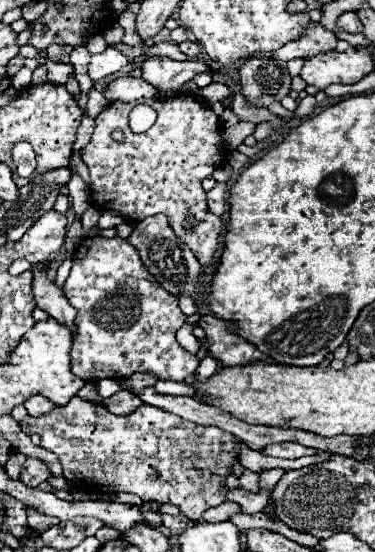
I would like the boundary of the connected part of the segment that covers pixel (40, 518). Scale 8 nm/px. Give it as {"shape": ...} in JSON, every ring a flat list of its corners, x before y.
{"shape":[[32,507,28,509,28,525,30,525,34,531,44,533,48,527,52,527,52,525,56,525,56,523,58,523,56,517,48,517,48,515,32,509]]}

